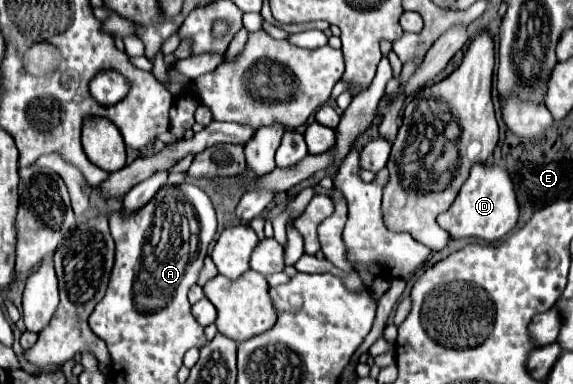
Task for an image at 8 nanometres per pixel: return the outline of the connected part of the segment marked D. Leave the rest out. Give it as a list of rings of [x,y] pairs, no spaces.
[[[476,164],[470,170],[468,180],[462,184],[454,204],[438,216],[440,228],[444,228],[452,240],[480,238],[484,242],[496,242],[506,236],[518,222],[518,202],[508,172],[500,166]]]

